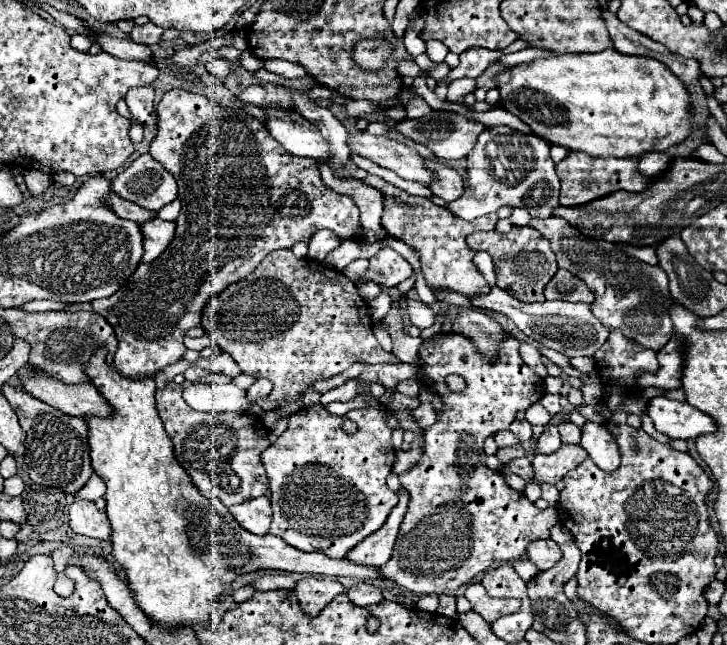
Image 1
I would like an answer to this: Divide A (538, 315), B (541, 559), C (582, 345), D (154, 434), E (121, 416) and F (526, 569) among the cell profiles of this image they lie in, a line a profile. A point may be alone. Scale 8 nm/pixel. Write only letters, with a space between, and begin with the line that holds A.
A C
B
D E
F

